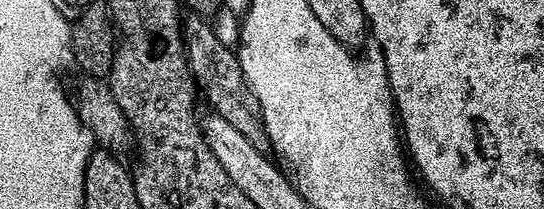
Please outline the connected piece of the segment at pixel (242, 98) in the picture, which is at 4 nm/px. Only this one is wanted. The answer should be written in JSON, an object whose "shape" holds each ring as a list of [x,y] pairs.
{"shape":[[[191,16],[181,26],[183,32],[183,48],[187,51],[187,62],[191,66],[191,74],[195,77],[198,89],[207,97],[210,109],[220,114],[241,136],[249,139],[254,146],[262,147],[265,142],[263,119],[259,113],[259,101],[247,87],[245,76],[239,67],[236,51],[230,46],[221,44],[215,35],[215,27],[206,17]]]}

